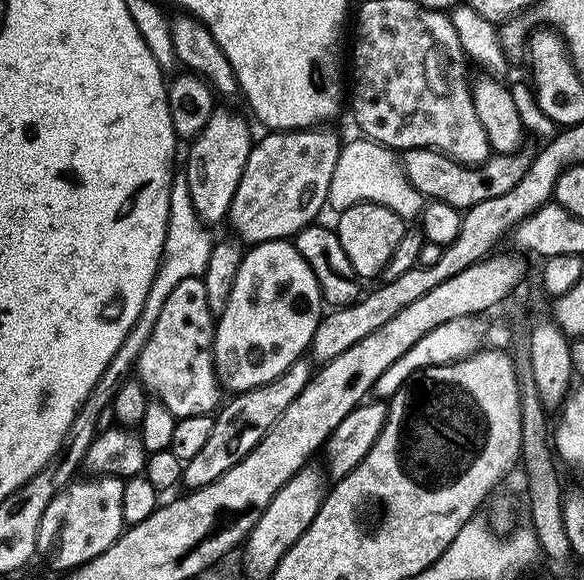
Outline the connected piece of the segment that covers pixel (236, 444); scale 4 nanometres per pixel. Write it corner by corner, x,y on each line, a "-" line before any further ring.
299,358
275,380
258,385
254,389
248,389
246,392
231,395
229,397
231,400
227,404
225,401
217,409
212,435
206,439
205,445
196,454
196,458
183,463
181,483
187,484
185,487
190,490
203,488
216,482
220,474
232,470
236,462
245,458
262,441
264,434
268,434
268,430
280,418
280,414
288,410
292,398
296,398
296,394
300,394
300,390
308,386
312,375
312,367
310,368
309,363
311,364
309,359

